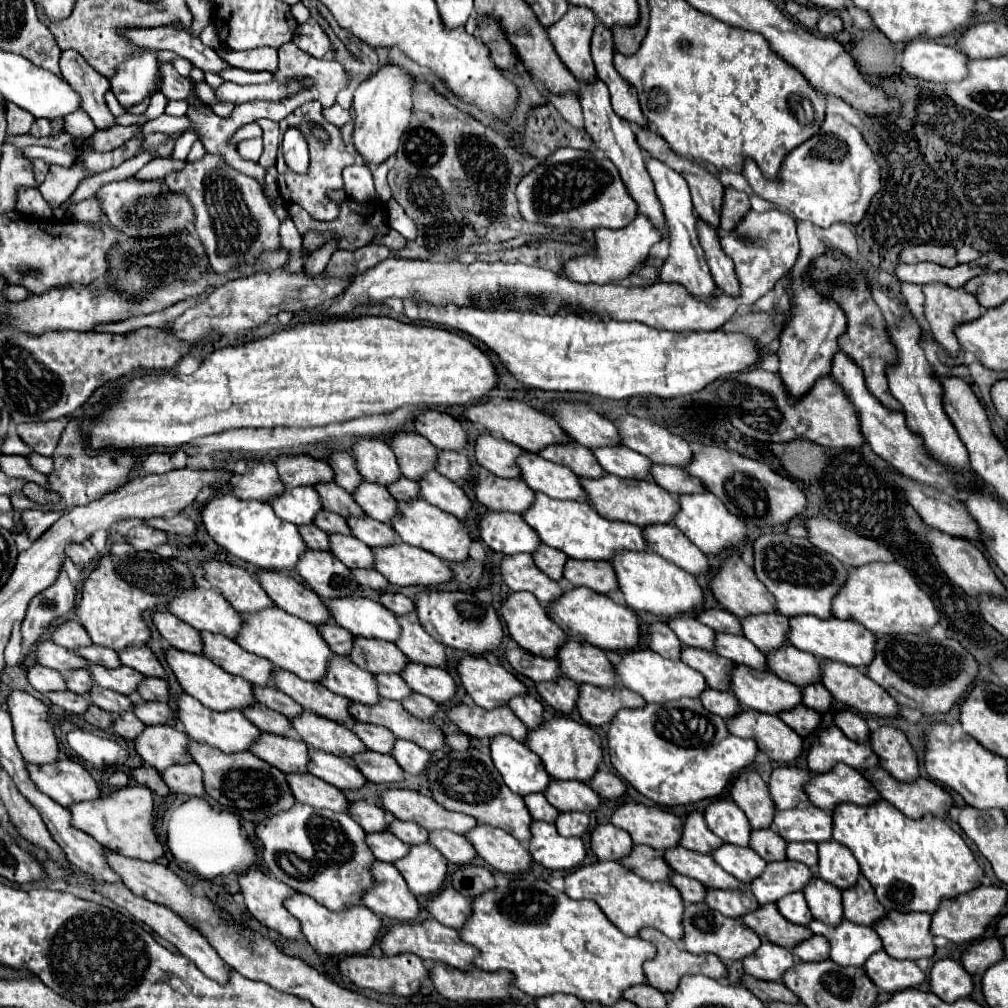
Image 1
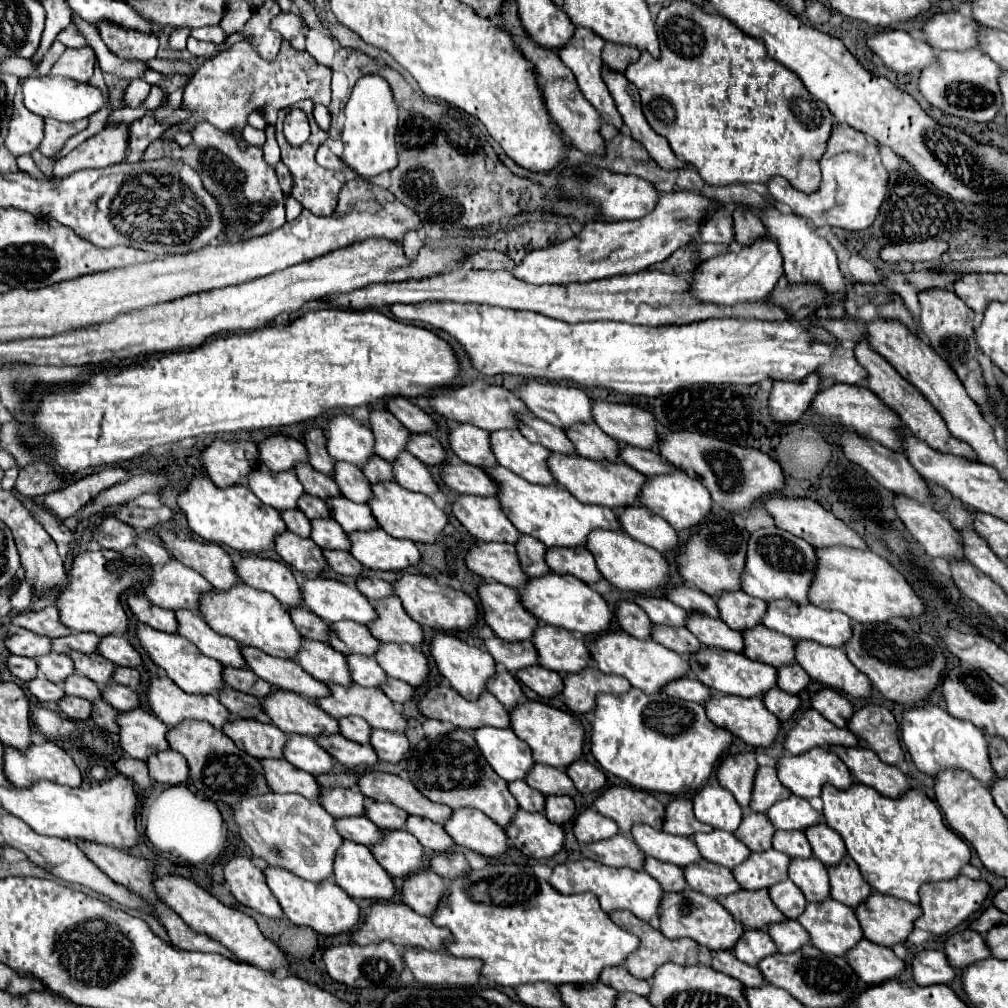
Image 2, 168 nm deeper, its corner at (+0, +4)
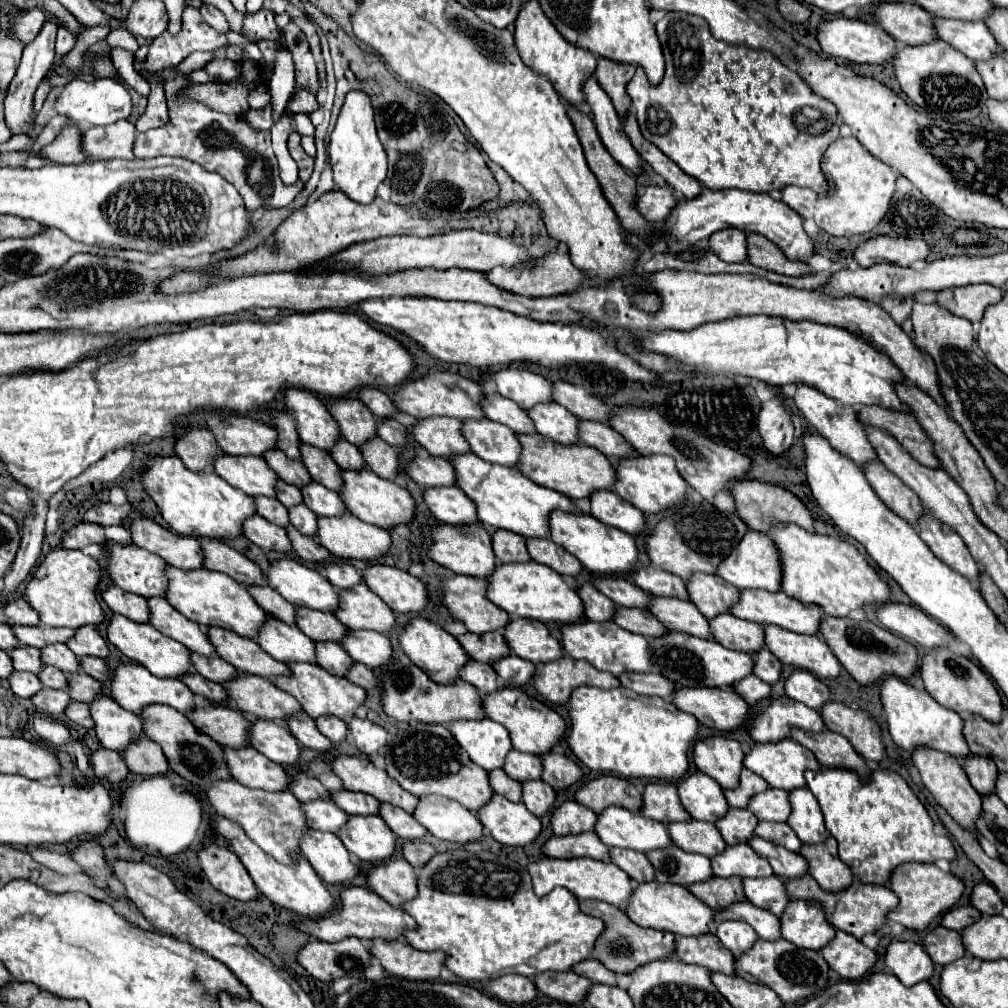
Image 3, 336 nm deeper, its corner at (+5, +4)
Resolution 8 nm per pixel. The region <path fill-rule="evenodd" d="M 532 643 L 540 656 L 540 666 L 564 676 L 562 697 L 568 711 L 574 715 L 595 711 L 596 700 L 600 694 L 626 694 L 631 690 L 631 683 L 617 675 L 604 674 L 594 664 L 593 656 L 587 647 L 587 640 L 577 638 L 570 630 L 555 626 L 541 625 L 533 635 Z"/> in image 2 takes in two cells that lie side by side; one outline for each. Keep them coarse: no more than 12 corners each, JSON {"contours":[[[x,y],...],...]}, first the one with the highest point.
{"contours":[[[541,625],[540,666],[566,676],[594,664],[587,640]],[[595,664],[564,676],[562,697],[574,715],[595,711],[600,694],[631,683]]]}

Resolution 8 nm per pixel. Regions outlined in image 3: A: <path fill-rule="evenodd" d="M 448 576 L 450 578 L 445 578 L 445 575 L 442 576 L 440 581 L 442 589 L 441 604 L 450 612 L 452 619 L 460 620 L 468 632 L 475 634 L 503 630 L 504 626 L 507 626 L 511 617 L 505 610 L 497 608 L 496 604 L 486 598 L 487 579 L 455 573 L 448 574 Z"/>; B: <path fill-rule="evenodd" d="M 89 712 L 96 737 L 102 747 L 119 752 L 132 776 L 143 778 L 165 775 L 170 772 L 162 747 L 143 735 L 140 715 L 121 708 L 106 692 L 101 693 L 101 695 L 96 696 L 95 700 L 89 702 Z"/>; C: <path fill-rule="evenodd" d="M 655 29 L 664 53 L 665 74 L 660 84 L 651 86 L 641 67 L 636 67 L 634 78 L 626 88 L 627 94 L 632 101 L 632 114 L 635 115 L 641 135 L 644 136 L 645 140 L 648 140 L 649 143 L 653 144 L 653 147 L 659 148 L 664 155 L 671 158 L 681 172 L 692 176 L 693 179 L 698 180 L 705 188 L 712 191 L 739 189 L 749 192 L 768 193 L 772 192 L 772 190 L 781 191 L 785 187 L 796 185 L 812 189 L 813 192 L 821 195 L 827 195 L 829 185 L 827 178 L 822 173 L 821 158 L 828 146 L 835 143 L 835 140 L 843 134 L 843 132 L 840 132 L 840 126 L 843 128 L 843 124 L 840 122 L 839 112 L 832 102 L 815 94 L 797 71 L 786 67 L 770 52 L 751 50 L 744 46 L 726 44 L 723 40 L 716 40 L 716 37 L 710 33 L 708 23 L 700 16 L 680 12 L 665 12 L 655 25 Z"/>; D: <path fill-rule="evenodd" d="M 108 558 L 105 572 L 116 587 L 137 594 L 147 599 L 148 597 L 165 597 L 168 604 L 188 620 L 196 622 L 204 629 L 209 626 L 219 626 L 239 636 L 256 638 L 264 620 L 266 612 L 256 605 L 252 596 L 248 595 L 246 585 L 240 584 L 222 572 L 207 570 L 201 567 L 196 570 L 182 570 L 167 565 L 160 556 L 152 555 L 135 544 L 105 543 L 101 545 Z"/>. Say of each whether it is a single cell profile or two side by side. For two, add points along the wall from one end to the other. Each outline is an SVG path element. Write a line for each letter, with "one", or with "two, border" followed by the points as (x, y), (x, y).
A: one
B: two, border (143, 735), (133, 739), (119, 753)
C: one
D: two, border (167, 565), (164, 568), (164, 575), (167, 579), (167, 586), (164, 589), (165, 596)

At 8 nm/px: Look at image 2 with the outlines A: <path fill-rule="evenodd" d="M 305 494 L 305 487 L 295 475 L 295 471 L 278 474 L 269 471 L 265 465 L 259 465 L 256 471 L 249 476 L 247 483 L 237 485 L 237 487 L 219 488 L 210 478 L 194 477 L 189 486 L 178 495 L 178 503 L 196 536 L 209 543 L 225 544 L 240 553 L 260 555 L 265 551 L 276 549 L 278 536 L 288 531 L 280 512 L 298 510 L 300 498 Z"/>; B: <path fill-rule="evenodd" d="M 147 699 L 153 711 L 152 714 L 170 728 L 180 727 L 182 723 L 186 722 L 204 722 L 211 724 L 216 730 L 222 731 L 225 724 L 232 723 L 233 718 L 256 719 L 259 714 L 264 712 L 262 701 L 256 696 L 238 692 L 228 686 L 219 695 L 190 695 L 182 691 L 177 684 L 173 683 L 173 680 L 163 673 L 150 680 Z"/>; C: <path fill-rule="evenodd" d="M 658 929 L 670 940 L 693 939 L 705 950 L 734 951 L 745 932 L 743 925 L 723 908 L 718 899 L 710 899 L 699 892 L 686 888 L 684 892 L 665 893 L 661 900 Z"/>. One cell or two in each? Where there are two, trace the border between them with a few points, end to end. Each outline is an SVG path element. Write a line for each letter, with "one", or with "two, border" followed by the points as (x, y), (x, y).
A: two, border (245, 484), (263, 502), (279, 512)
B: two, border (218, 695), (217, 697), (220, 702), (233, 717)
C: one

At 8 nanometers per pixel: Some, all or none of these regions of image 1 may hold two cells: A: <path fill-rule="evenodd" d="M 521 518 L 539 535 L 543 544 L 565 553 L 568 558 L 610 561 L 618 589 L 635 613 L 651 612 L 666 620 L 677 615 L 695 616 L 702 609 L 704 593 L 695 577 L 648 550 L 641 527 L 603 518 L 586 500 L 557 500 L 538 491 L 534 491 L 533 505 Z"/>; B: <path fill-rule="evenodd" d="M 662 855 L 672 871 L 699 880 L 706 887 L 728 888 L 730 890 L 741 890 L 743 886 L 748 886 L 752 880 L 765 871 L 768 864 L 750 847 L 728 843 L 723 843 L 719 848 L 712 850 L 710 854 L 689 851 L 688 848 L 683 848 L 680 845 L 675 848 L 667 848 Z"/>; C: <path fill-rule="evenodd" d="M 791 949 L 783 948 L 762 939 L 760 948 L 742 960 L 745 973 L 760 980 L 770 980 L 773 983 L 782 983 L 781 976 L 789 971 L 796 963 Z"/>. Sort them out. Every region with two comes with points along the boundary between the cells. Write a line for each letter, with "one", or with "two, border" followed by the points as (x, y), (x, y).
A: two, border (648, 550), (620, 550), (610, 561)
B: two, border (710, 854), (727, 873), (734, 876), (743, 885)
C: one

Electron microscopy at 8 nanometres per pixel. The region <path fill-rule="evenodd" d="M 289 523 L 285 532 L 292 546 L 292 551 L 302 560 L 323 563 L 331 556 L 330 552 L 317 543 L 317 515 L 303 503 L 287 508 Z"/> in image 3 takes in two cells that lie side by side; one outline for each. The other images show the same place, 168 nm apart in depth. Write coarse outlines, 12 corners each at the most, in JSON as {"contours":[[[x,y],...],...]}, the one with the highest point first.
{"contours":[[[303,503],[287,508],[289,523],[315,537],[317,515]],[[288,523],[292,551],[302,560],[323,563],[330,552],[315,537],[304,536]]]}

